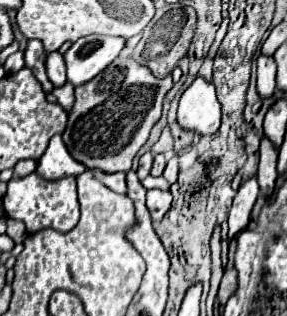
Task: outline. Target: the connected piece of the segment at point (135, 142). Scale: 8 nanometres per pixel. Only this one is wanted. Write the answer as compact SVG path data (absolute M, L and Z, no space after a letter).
M119 57L115 59L95 81L87 81L87 85L75 87L75 105L67 121L67 129L63 133L63 141L71 153L71 157L79 163L83 163L87 169L99 169L103 173L127 173L131 169L131 161L141 149L141 145L147 141L151 127L161 117L161 103L165 93L173 87L169 83L171 79L157 79L151 75L151 71L133 61L131 57Z

